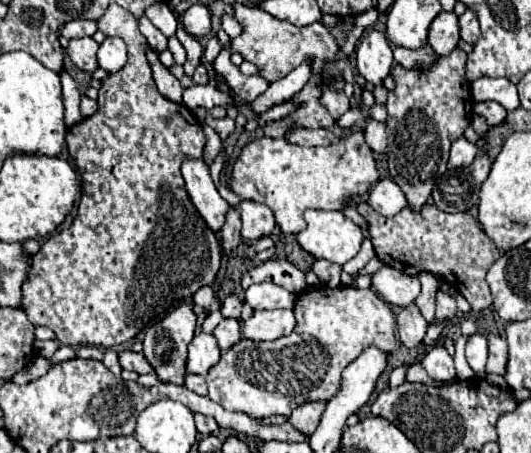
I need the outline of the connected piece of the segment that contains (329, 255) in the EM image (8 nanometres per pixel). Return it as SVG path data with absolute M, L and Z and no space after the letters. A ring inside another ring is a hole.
M306 210L304 218L308 226L298 234L298 244L314 258L326 258L342 266L360 252L364 234L342 212Z

